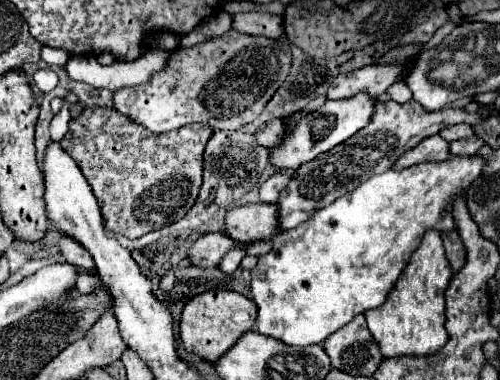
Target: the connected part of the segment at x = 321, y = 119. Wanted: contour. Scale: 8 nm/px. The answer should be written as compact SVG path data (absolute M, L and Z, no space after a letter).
M355 94L353 98L343 98L341 102L327 100L317 110L309 112L307 116L301 116L297 124L289 122L289 116L283 118L283 128L287 130L279 144L269 148L269 162L275 170L297 170L301 162L309 162L317 158L319 154L331 150L333 146L345 142L355 132L365 128L369 124L369 118L373 118L373 106L379 102L379 98L369 98L369 94Z

